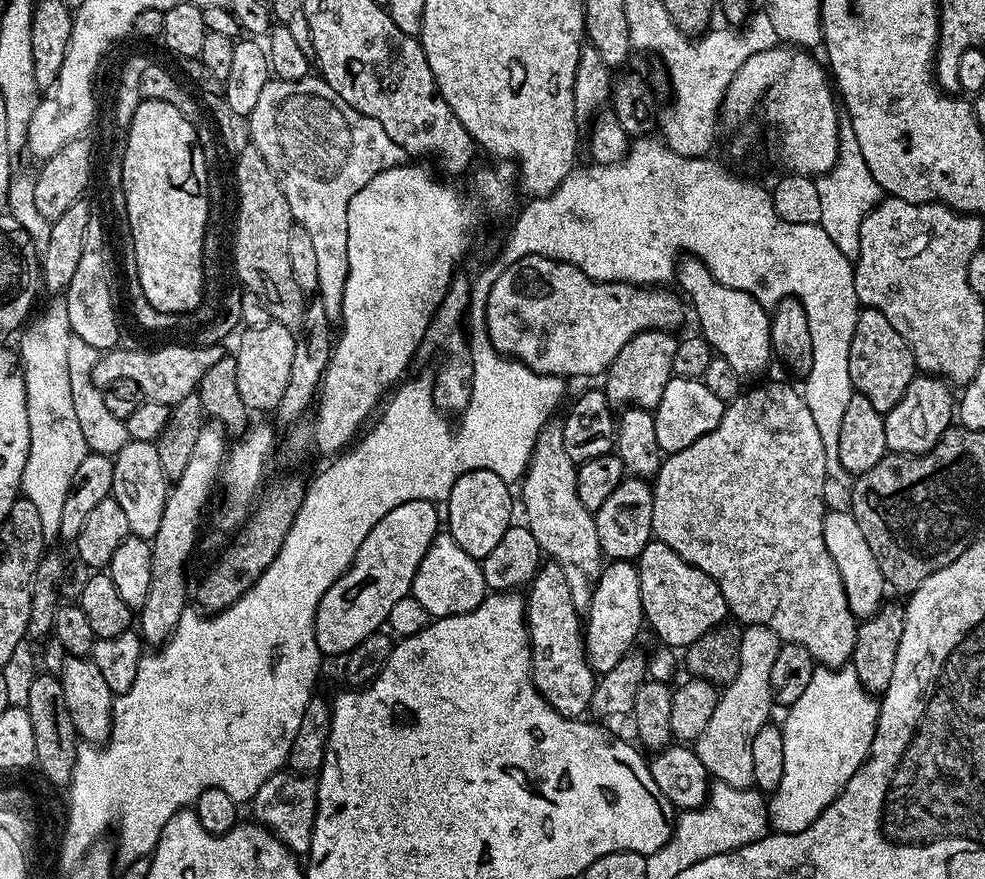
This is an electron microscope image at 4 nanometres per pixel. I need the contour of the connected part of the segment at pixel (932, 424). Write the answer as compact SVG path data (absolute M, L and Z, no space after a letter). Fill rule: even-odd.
M918 374L906 386L906 394L902 394L902 402L894 406L884 416L886 432L886 448L889 453L898 456L920 456L929 452L942 438L946 429L954 424L954 396L948 381L939 376Z

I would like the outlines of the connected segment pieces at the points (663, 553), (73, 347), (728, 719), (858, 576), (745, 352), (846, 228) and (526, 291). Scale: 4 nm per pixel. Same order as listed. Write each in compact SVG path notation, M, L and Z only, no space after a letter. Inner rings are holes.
M653 538L642 550L638 561L640 569L640 589L642 590L642 606L647 627L656 631L661 645L673 650L687 649L706 630L725 623L729 615L728 603L714 578L710 574L702 574L690 562L686 562L670 546Z
M52 298L44 308L44 316L38 316L19 337L18 355L26 382L26 418L30 422L30 450L20 490L23 499L34 502L44 539L52 542L60 535L62 506L82 458L86 458L88 451L115 457L129 439L124 421L110 414L104 393L94 382L94 366L98 366L102 354L82 342L82 338L73 336L63 299Z
M750 624L744 628L738 674L719 693L710 722L694 741L695 752L713 781L739 788L754 785L753 741L758 730L769 723L771 716L768 715L774 709L770 670L774 667L774 658L778 658L781 643L780 636L766 626Z
M827 511L823 520L823 538L827 553L838 567L839 576L843 578L843 588L847 594L847 604L858 620L872 617L884 603L888 587L885 576L878 566L873 550L870 548L862 528L849 511Z
M691 254L683 255L676 263L676 280L688 294L698 324L699 333L713 351L730 364L741 380L758 377L773 359L771 344L771 315L769 311L744 291L726 287L714 279L709 268Z
M851 123L840 125L840 149L836 165L816 180L818 198L822 205L820 228L830 234L830 242L842 250L842 254L850 261L860 255L860 227L862 218L874 205L882 199L882 189L870 174L866 166L866 158L862 158L862 150L858 150L858 142L854 138Z
M527 256L504 269L494 282L484 311L492 352L511 356L547 376L607 373L618 350L648 328L676 330L684 320L680 300L664 286L601 284L582 270L545 256ZM521 360L521 361L520 361Z

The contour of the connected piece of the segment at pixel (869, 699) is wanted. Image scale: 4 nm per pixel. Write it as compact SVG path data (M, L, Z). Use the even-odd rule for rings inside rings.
M850 666L843 668L817 667L810 678L810 686L787 709L788 717L782 720L782 731L785 740L785 762L783 763L782 780L768 800L768 815L816 817L824 807L845 788L854 778L854 774L864 765L872 739L876 733L876 719L880 705L873 693L867 692L858 682L858 674Z

